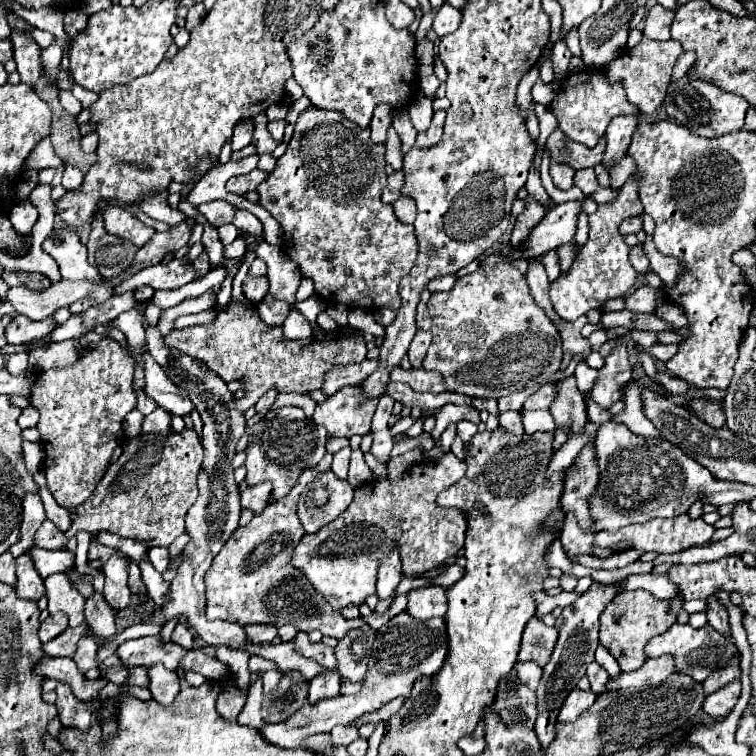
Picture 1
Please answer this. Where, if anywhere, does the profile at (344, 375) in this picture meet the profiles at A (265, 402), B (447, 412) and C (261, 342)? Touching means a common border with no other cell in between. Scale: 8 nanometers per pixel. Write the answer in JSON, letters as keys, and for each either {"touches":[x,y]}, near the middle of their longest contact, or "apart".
{"A":"apart","B":"apart","C":{"touches":[335,366]}}

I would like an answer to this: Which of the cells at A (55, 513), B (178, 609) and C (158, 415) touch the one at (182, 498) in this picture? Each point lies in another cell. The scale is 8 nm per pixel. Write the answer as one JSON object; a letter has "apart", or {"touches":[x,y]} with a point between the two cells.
{"A":{"touches":[68,525]},"B":{"touches":[197,486]},"C":{"touches":[157,433]}}

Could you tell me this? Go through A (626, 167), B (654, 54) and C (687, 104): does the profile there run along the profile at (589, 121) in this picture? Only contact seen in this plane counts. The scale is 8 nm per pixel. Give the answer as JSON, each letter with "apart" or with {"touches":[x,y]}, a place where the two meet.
{"A":"apart","B":{"touches":[624,90]},"C":"apart"}

